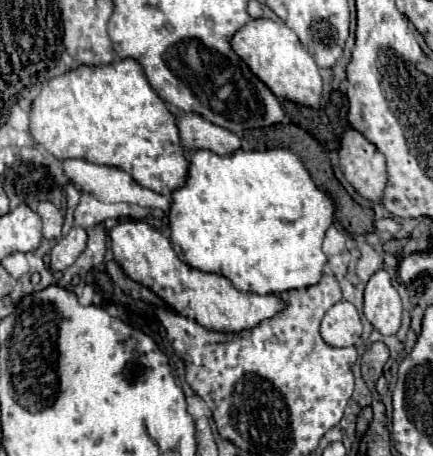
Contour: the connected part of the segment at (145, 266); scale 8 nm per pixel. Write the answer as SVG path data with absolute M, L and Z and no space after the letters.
M120 221L110 231L114 259L120 263L124 273L154 291L164 303L176 309L180 315L194 319L204 329L220 333L240 333L260 325L266 319L276 317L286 309L286 301L278 295L252 295L238 291L226 277L214 273L202 273L188 267L178 259L168 239L164 239L154 227L146 223L124 223Z

